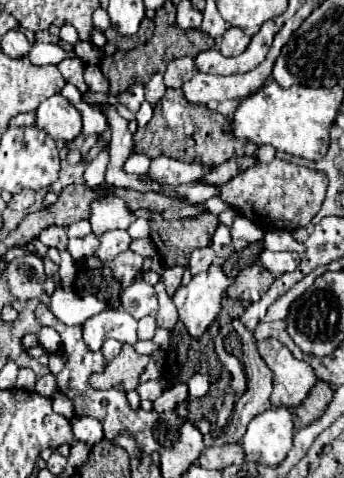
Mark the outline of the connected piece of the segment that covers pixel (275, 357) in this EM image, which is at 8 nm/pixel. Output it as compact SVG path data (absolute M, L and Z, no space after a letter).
M266 338L258 342L258 352L274 372L272 404L296 408L302 404L316 384L316 374L308 362L296 360L292 352L276 338Z

